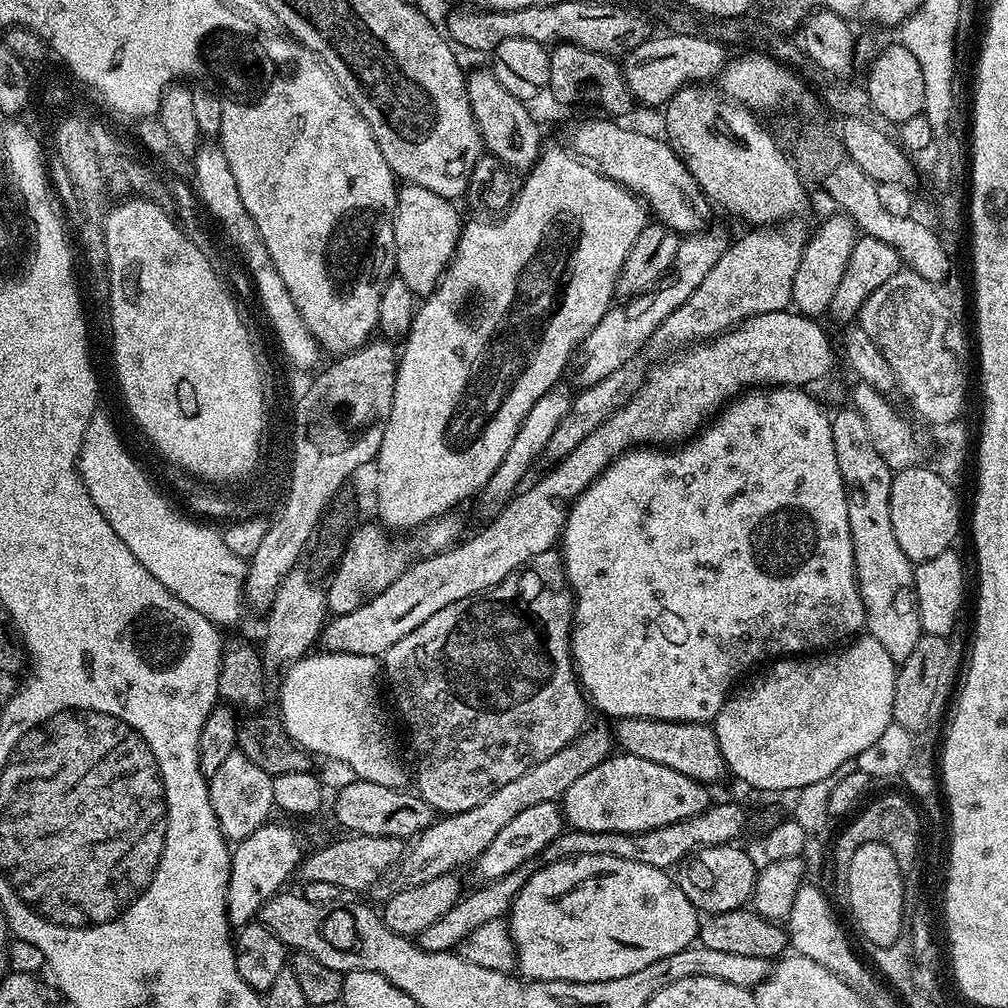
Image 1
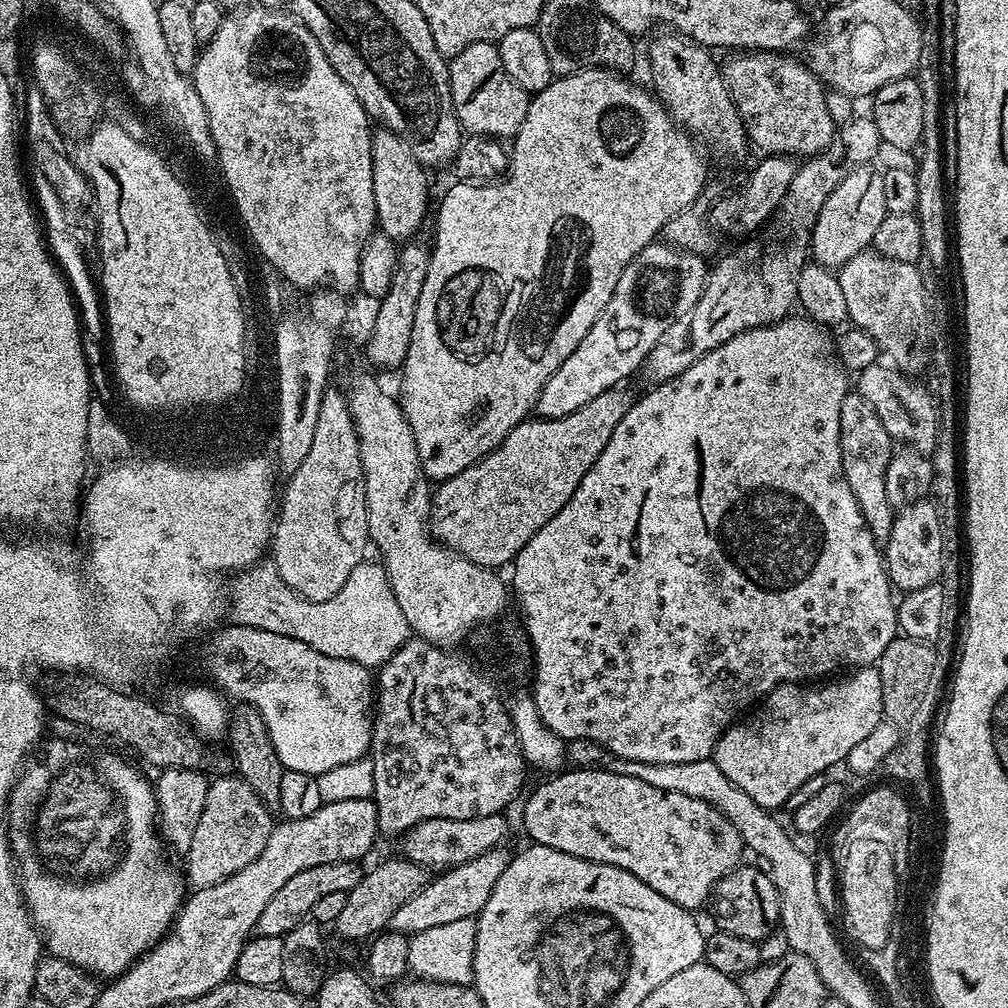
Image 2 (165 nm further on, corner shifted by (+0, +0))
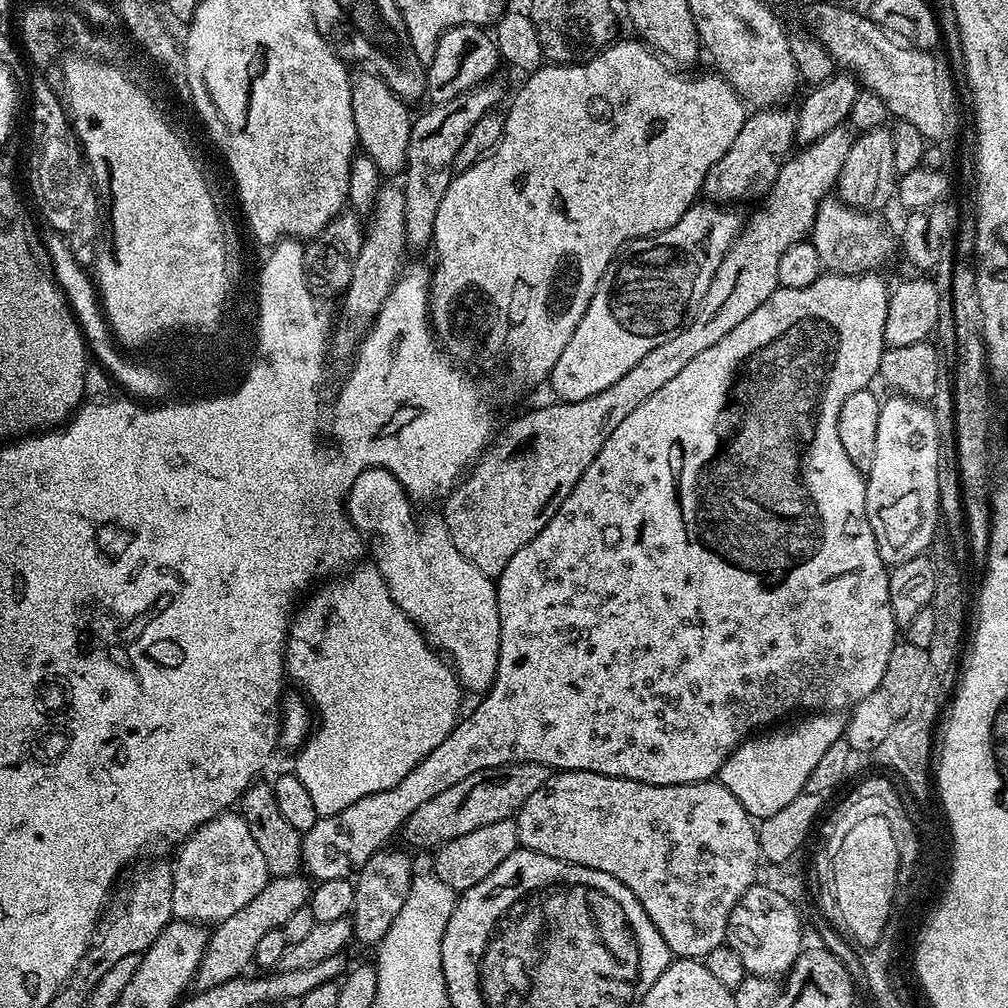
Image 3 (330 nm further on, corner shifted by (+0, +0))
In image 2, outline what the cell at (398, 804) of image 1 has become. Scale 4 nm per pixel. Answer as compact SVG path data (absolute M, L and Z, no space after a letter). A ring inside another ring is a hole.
M501 814L498 816L483 816L482 818L462 818L461 820L430 818L404 833L402 837L402 843L404 843L403 855L411 860L413 864L418 864L425 870L431 870L432 867L436 867L436 870L458 867L458 865L470 859L476 859L479 855L484 855L487 851L499 848L505 843L504 835L508 832L506 817L507 815Z

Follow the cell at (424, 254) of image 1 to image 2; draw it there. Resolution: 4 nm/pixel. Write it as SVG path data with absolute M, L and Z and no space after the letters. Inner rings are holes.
M380 126L375 129L372 133L372 169L374 170L374 206L376 207L376 223L378 225L379 231L382 231L387 234L391 240L397 242L408 242L413 239L412 236L416 231L419 230L420 227L424 224L424 219L429 219L430 216L430 208L428 212L428 176L426 173L425 165L420 164L418 162L418 158L414 158L414 154L410 150L410 146L407 144L402 137L398 134L394 134L389 128Z

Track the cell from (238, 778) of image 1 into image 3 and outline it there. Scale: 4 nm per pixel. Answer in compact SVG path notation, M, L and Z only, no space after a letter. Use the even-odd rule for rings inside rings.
M229 810L204 824L192 832L187 840L179 845L172 870L172 915L175 919L185 920L188 924L215 926L230 918L230 914L238 914L246 902L262 894L269 882L266 858L262 858L262 850L254 843L250 835L250 826L246 826L239 811Z

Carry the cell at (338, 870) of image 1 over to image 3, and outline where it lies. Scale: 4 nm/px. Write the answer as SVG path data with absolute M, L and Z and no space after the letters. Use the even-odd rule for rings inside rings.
M304 874L271 877L262 894L246 902L246 906L242 906L238 914L230 914L230 918L211 929L208 950L196 973L195 987L205 992L214 986L222 986L222 982L230 982L245 975L256 959L258 941L265 936L266 930L283 928L299 909L308 906L313 887L313 881Z

